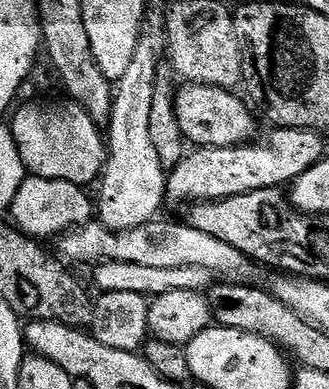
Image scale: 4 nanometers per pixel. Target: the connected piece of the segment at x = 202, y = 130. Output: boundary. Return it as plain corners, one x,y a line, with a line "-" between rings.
180,84
175,95
175,111
183,138
192,146
205,149
248,144
256,136
256,114
252,106
246,100
243,102
239,95
230,89
218,89
212,85

